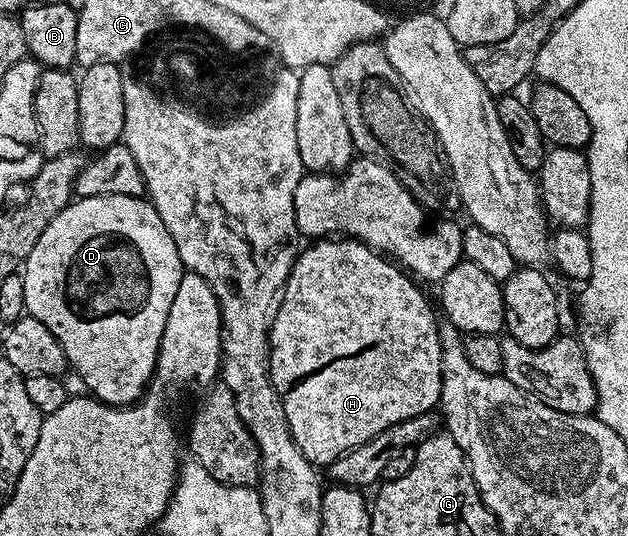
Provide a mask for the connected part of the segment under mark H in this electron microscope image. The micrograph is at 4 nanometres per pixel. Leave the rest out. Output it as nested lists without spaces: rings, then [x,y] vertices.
[[[327,237],[312,243],[315,243],[312,247],[304,246],[295,256],[295,264],[289,273],[286,288],[279,301],[277,317],[271,326],[271,380],[285,409],[285,417],[289,421],[293,441],[299,446],[301,453],[305,453],[310,463],[329,465],[337,457],[346,455],[357,445],[381,433],[381,429],[389,429],[389,425],[397,425],[397,421],[402,419],[417,417],[417,413],[430,411],[438,404],[441,393],[443,350],[439,340],[440,324],[435,323],[436,308],[433,303],[431,308],[430,301],[423,296],[422,289],[418,287],[420,284],[406,270],[400,269],[390,258],[384,257],[374,247],[368,247],[357,239]]]

